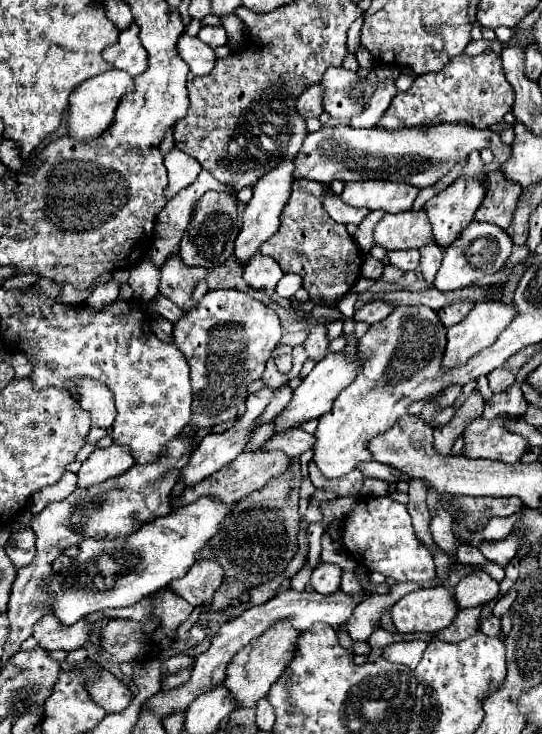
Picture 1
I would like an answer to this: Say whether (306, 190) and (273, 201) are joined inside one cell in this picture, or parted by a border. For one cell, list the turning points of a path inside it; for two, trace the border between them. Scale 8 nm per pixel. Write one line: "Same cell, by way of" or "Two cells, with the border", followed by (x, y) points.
Two cells, with the border (260, 250), (262, 243), (272, 237), (274, 233), (277, 233), (279, 229), (280, 217), (284, 207), (288, 204), (289, 198), (292, 197), (295, 179)

